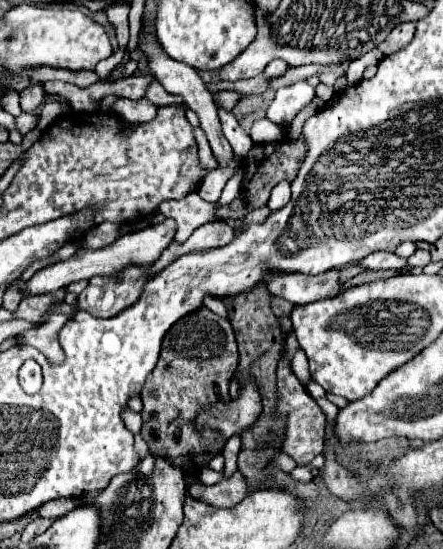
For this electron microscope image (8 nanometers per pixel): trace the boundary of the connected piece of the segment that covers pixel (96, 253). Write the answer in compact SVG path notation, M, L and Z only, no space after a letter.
M168 218L162 224L146 226L144 230L138 230L134 234L124 234L114 244L110 244L108 248L78 250L68 260L62 260L62 262L56 262L52 266L42 268L40 272L36 272L29 280L24 282L18 280L18 290L23 292L24 297L28 295L34 296L34 294L48 294L48 292L56 292L56 290L68 286L70 282L82 280L82 278L90 278L90 276L96 276L96 274L102 274L102 276L116 274L118 270L122 270L122 268L126 268L130 264L152 264L170 246L170 242L174 240L174 234L176 234L176 222Z

